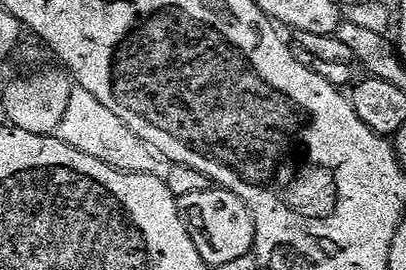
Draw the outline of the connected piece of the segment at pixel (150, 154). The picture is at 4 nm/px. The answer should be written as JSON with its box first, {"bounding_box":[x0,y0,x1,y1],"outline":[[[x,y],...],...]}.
{"bounding_box":[58,86,170,176],"outline":[[[73,86],[70,106],[66,109],[66,117],[62,117],[58,135],[74,149],[115,167],[118,171],[133,171],[135,175],[167,176],[170,166],[168,160],[159,151],[153,151],[151,145],[142,141],[142,137],[135,135],[125,123],[118,121],[118,117],[114,117],[114,113],[110,113],[110,109],[106,109],[106,105],[94,97],[94,93],[86,93],[86,89],[81,87]]]}

